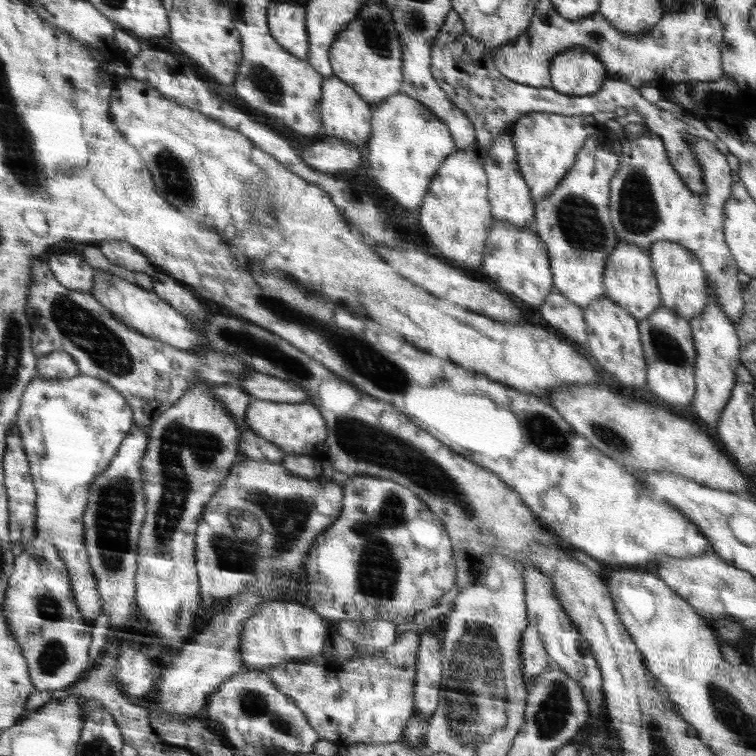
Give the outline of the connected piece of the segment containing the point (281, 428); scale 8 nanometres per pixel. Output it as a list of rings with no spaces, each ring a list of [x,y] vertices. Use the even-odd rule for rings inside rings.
[[[254,399],[247,416],[247,426],[256,435],[276,444],[287,456],[312,455],[329,438],[327,422],[323,411],[313,402],[292,404]]]

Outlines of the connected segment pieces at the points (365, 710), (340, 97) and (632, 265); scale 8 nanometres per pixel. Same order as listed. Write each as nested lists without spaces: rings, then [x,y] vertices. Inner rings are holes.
[[[406,631],[396,637],[396,642],[392,646],[372,657],[354,656],[346,663],[333,663],[325,657],[317,656],[313,660],[279,663],[259,671],[264,671],[266,676],[270,676],[270,680],[286,693],[286,696],[293,697],[298,708],[308,716],[308,721],[318,736],[330,740],[339,749],[356,743],[388,744],[398,742],[402,738],[410,716],[416,711],[414,685],[418,648],[420,648],[420,632]]]
[[[334,74],[324,78],[321,109],[322,124],[324,124],[323,132],[326,136],[332,136],[342,142],[346,141],[346,143],[350,143],[350,146],[360,147],[366,152],[366,146],[369,142],[368,136],[371,135],[370,116],[372,116],[372,110],[355,89]]]
[[[622,241],[618,244],[617,250],[610,254],[605,268],[605,296],[630,311],[640,323],[649,318],[660,306],[660,294],[656,286],[657,278],[654,278],[655,272],[652,272],[652,263],[648,250]]]

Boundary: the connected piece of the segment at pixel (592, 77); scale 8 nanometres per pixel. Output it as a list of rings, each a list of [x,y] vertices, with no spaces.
[[[582,48],[563,51],[553,60],[551,87],[566,95],[597,94],[608,77],[596,53]]]

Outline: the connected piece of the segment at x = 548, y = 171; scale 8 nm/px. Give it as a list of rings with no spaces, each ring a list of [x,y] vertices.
[[[537,112],[526,113],[514,122],[511,130],[514,147],[516,147],[516,161],[520,167],[522,176],[527,186],[531,190],[532,200],[535,202],[549,198],[550,194],[556,190],[566,174],[572,170],[574,163],[577,162],[577,155],[581,148],[596,131],[597,120],[592,115],[564,116],[559,114]]]

